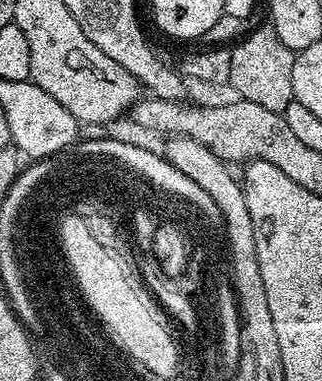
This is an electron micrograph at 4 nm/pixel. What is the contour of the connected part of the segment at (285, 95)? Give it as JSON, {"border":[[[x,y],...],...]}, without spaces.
{"border":[[[272,26],[257,28],[236,41],[231,48],[231,78],[229,84],[242,100],[250,100],[266,110],[284,113],[292,102],[291,66],[294,52],[283,42],[279,42],[279,34],[275,34]]]}

